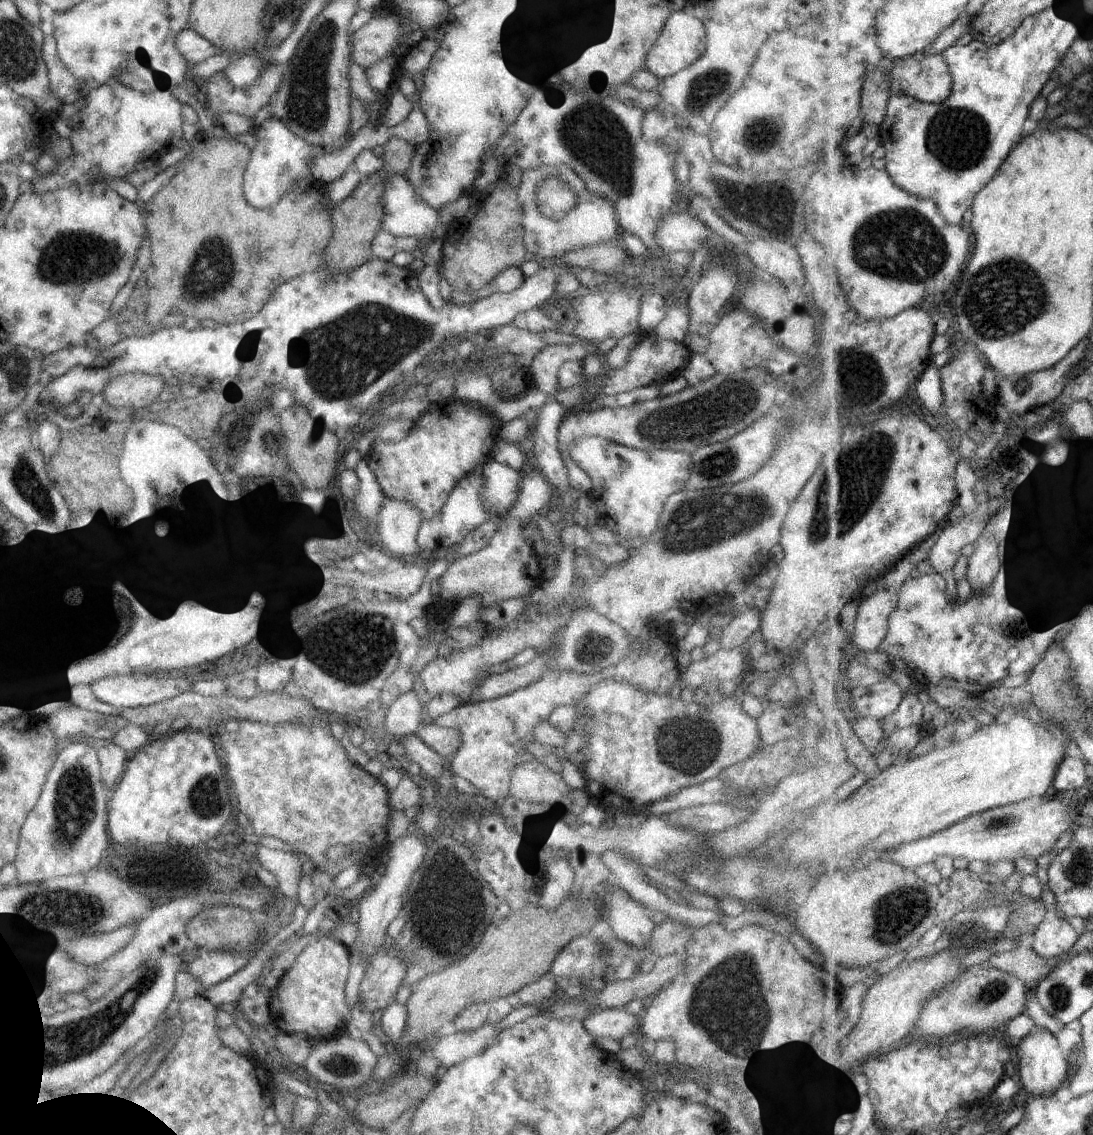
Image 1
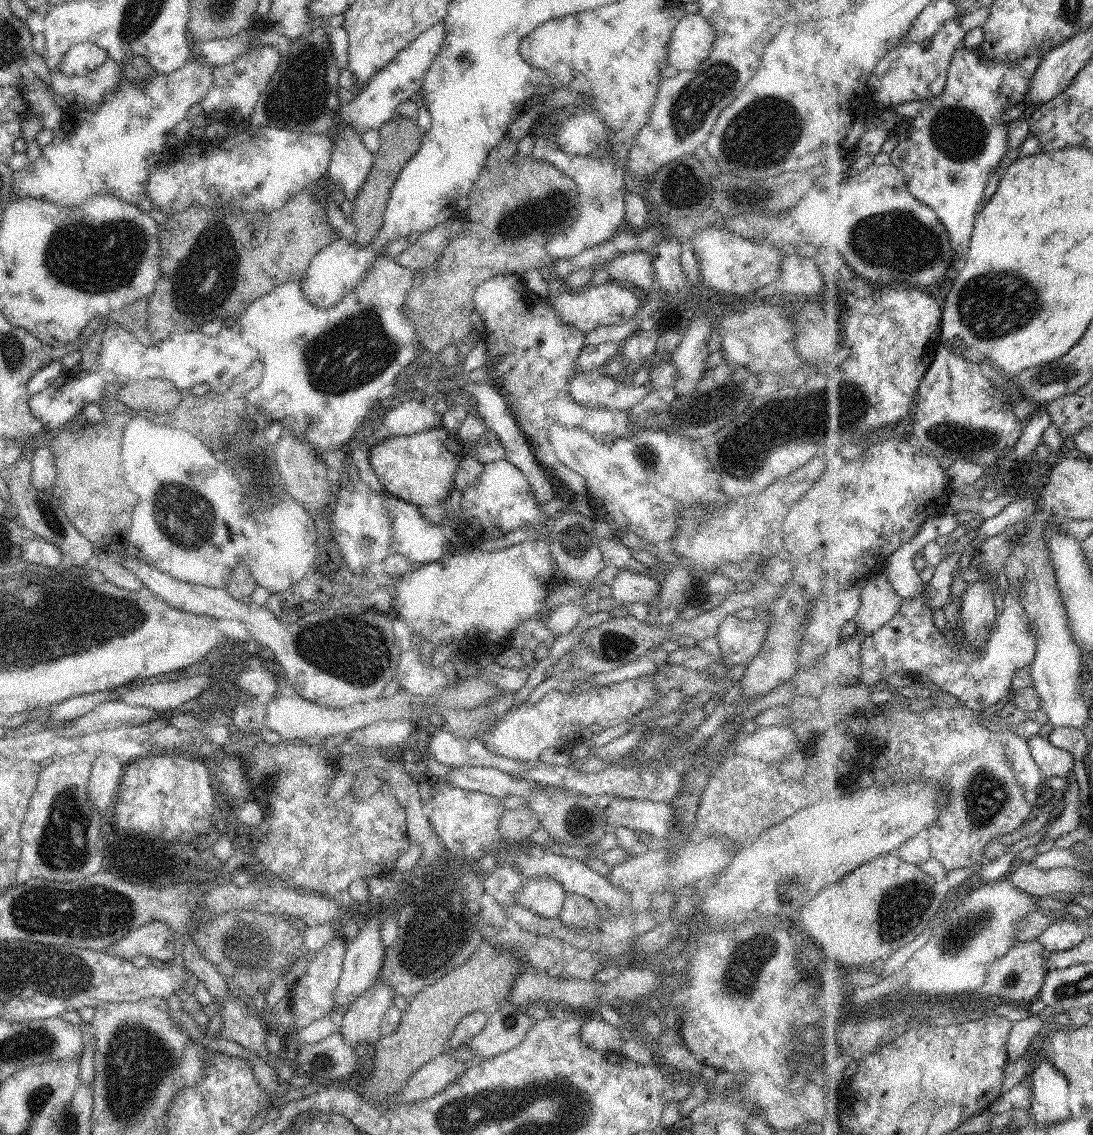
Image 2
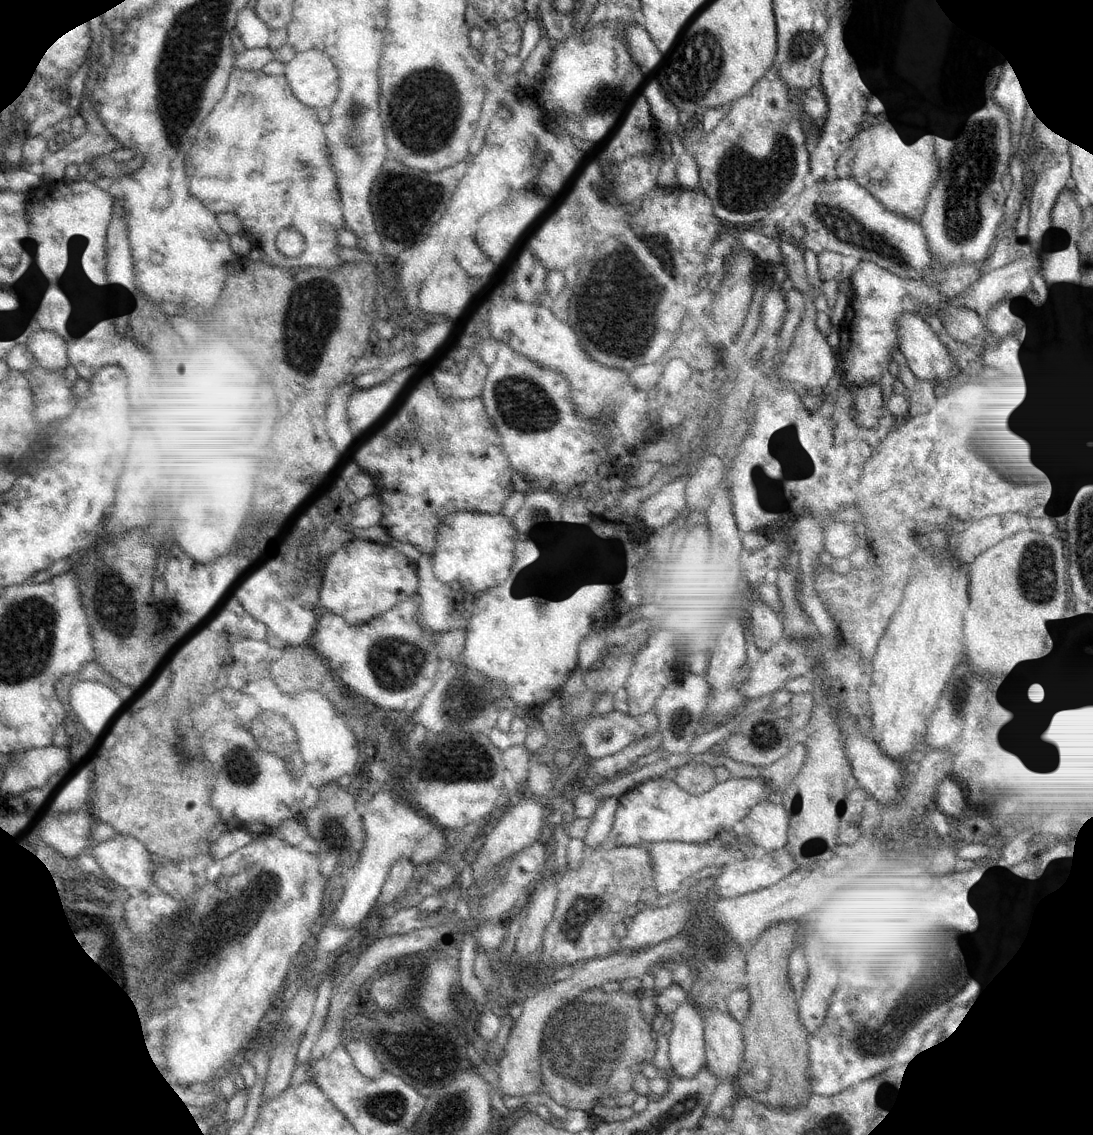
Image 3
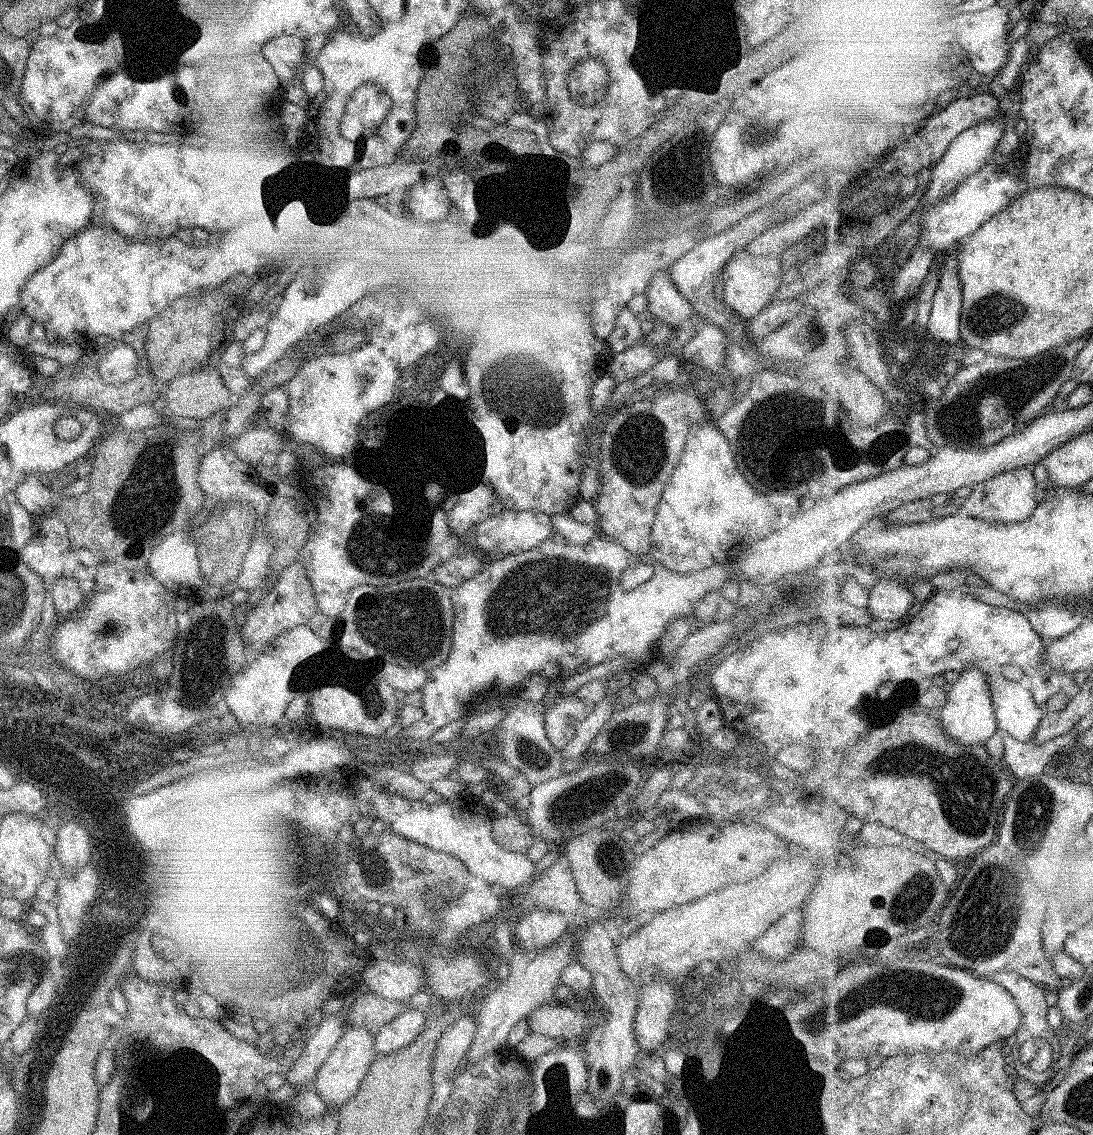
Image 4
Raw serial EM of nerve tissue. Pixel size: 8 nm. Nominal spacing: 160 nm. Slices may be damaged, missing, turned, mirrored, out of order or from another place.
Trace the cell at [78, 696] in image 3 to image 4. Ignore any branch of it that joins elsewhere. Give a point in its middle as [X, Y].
[118, 365]

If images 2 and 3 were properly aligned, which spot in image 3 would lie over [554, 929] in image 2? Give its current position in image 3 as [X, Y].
[793, 828]

